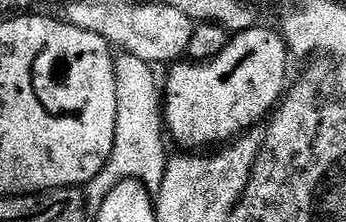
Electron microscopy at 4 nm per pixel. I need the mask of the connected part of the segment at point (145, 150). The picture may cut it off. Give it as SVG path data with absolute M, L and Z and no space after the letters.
M128 54L116 57L113 65L117 83L115 142L103 170L87 185L90 205L100 206L113 187L124 180L140 180L146 186L160 185L167 163L167 136L163 131L163 96L159 91L159 80L153 77L153 72L154 69L139 58Z

